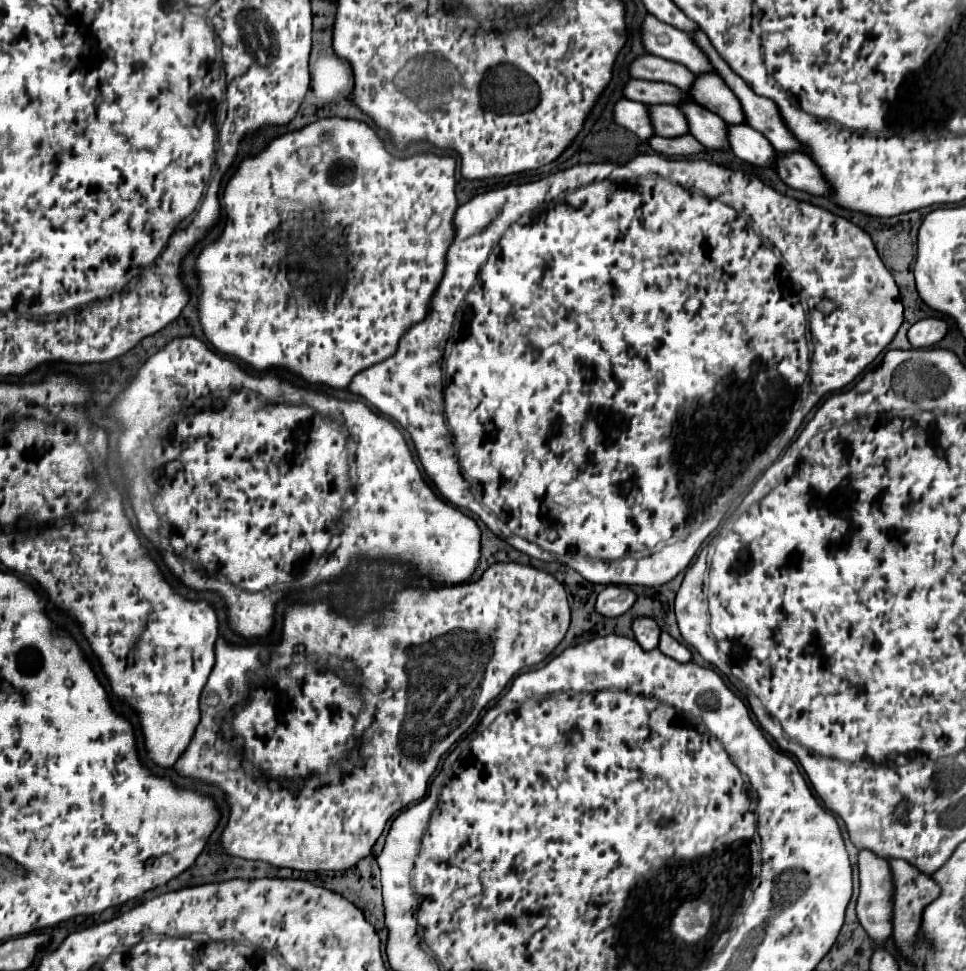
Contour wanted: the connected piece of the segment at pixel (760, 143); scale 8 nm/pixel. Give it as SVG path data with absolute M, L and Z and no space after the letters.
M746 124L730 126L728 136L730 136L732 152L740 160L760 166L760 168L776 168L778 152L774 150L774 146L770 146L766 136L758 134L754 128L750 128Z

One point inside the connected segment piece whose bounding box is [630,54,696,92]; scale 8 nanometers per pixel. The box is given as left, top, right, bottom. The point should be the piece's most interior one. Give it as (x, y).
(653, 68)

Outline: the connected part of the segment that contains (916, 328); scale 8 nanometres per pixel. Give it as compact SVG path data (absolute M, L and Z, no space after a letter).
M924 318L908 330L910 344L914 348L928 348L938 344L948 332L948 324L940 318Z

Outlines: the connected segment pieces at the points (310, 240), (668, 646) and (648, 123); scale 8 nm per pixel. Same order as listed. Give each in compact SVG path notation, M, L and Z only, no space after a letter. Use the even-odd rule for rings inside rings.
M324 118L324 120L318 120L318 122L314 122L314 124L310 124L310 126L304 126L302 130L298 130L298 132L288 132L288 134L284 134L284 136L278 136L278 138L274 138L270 144L268 144L268 148L264 150L264 152L260 152L258 156L254 156L254 158L246 158L242 164L240 164L240 168L236 170L236 174L232 176L232 180L228 182L228 186L226 186L226 192L224 192L224 208L226 208L226 214L228 214L228 220L226 220L226 226L224 226L224 232L222 232L222 236L220 236L220 240L218 242L214 242L214 244L208 244L208 246L204 246L204 250L200 252L200 256L198 256L198 260L196 260L196 270L198 270L198 282L200 282L200 288L202 288L202 294L200 294L200 322L202 322L202 328L204 328L204 334L206 334L206 338L212 342L212 346L216 348L216 350L220 350L222 354L228 354L228 356L234 356L234 358L240 358L242 362L246 362L246 364L250 364L254 370L258 370L258 372L266 372L266 370L272 370L272 368L286 368L286 370L290 370L290 372L294 372L294 374L298 374L300 378L304 378L306 382L312 382L312 384L326 384L326 386L332 386L332 388L346 388L348 384L350 384L350 380L358 374L358 372L362 372L362 370L366 370L366 368L370 368L370 366L374 366L374 364L378 364L378 362L382 362L384 358L390 358L392 354L394 354L394 350L398 348L398 340L400 340L400 336L406 332L406 326L412 326L412 324L416 324L416 322L420 322L422 318L426 318L426 314L428 314L428 306L430 306L430 298L432 298L432 294L434 294L434 290L438 288L436 284L442 280L442 274L444 274L444 264L446 264L446 250L448 250L448 246L450 246L450 242L452 242L452 234L454 234L454 228L452 228L452 218L454 218L454 212L456 212L456 194L454 194L454 186L456 186L456 180L454 180L454 168L456 168L456 162L454 162L454 158L450 158L450 156L434 156L434 154L420 154L420 156L412 156L412 158L396 158L396 156L392 156L392 154L388 154L388 150L384 148L384 144L382 144L382 140L376 136L376 132L366 124L366 122L358 122L358 120L344 120L344 118ZM290 219L302 222L306 222L309 224L312 222L314 224L313 230L320 229L320 236L302 236L302 243L299 247L296 255L290 253L288 243L285 238L279 236L280 232L280 224L282 222L289 221ZM323 233L325 233L324 243L317 241L317 238L324 238ZM327 246L339 246L341 251L347 257L347 272L341 273L344 270L344 266L346 266L346 262L344 262L344 258L340 258L340 256L336 256L336 254L326 254L326 256L322 256L324 252L328 253L329 250L326 249ZM299 257L303 261L310 262L316 257L318 260L314 260L310 266L308 264L304 264L304 266L300 266L304 272L306 270L314 270L314 274L318 274L318 276L322 276L322 278L330 278L330 276L334 276L334 274L338 275L338 289L334 289L334 285L336 286L336 281L332 280L330 283L330 289L328 292L322 292L320 287L321 279L316 279L314 276L307 276L302 274L294 274L291 271L290 265L293 264L294 260Z
M662 632L662 636L660 636L660 652L664 652L666 656L670 656L670 658L674 658L676 662L690 662L690 658L692 658L692 654L690 654L690 650L684 646L684 644L680 644L678 640L674 640L670 634L666 634L666 632Z
M620 100L614 106L614 120L628 128L630 132L634 132L640 140L650 140L652 136L656 136L652 120L650 120L650 108L642 102L634 102L634 100Z

